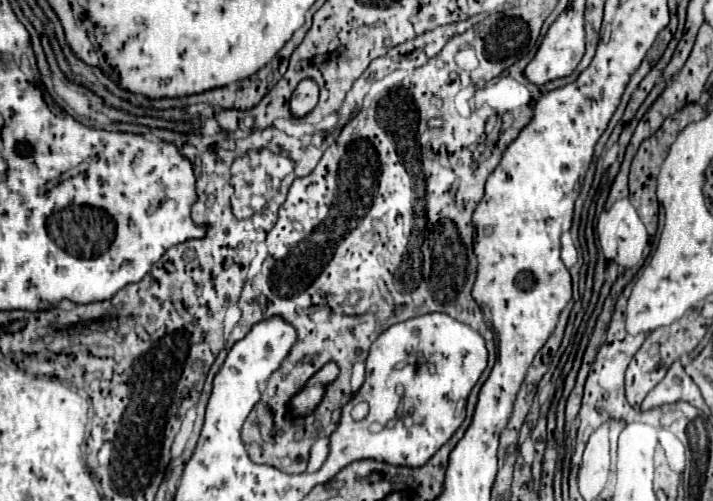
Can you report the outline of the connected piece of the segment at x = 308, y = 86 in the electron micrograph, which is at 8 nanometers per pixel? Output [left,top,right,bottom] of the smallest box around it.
[290,80,318,118]

